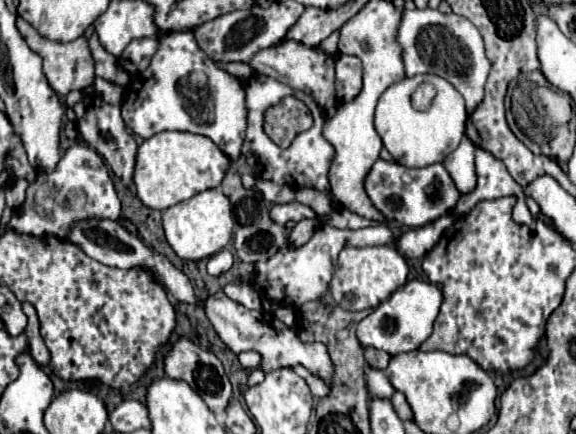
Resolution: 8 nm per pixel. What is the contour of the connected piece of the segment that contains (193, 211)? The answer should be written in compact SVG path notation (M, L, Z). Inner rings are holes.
M211 188L183 200L163 212L163 230L169 246L183 260L201 260L221 252L233 236L233 212L231 202L219 188Z

